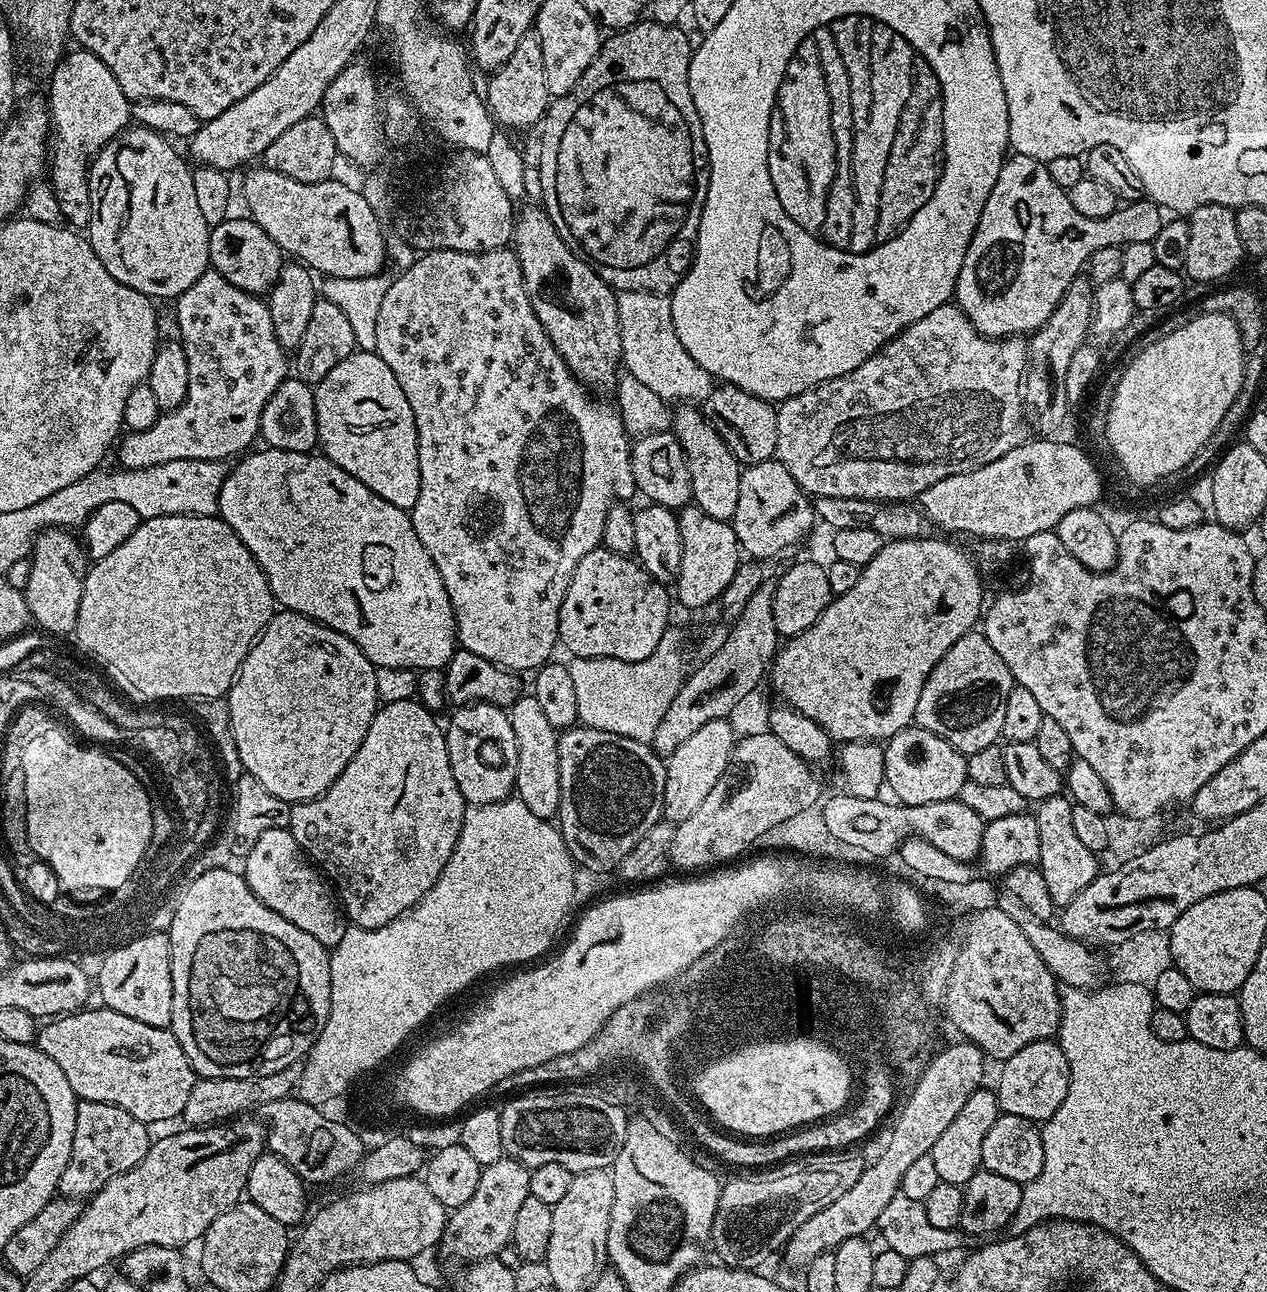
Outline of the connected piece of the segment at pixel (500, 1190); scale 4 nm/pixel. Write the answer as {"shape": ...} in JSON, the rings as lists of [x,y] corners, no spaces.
{"shape":[[[506,1154],[498,1162],[483,1165],[478,1178],[478,1190],[474,1190],[470,1202],[451,1209],[445,1219],[438,1252],[459,1266],[499,1257],[500,1251],[511,1245],[514,1221],[522,1202],[526,1202],[529,1190],[530,1169],[521,1160],[513,1160]]]}

